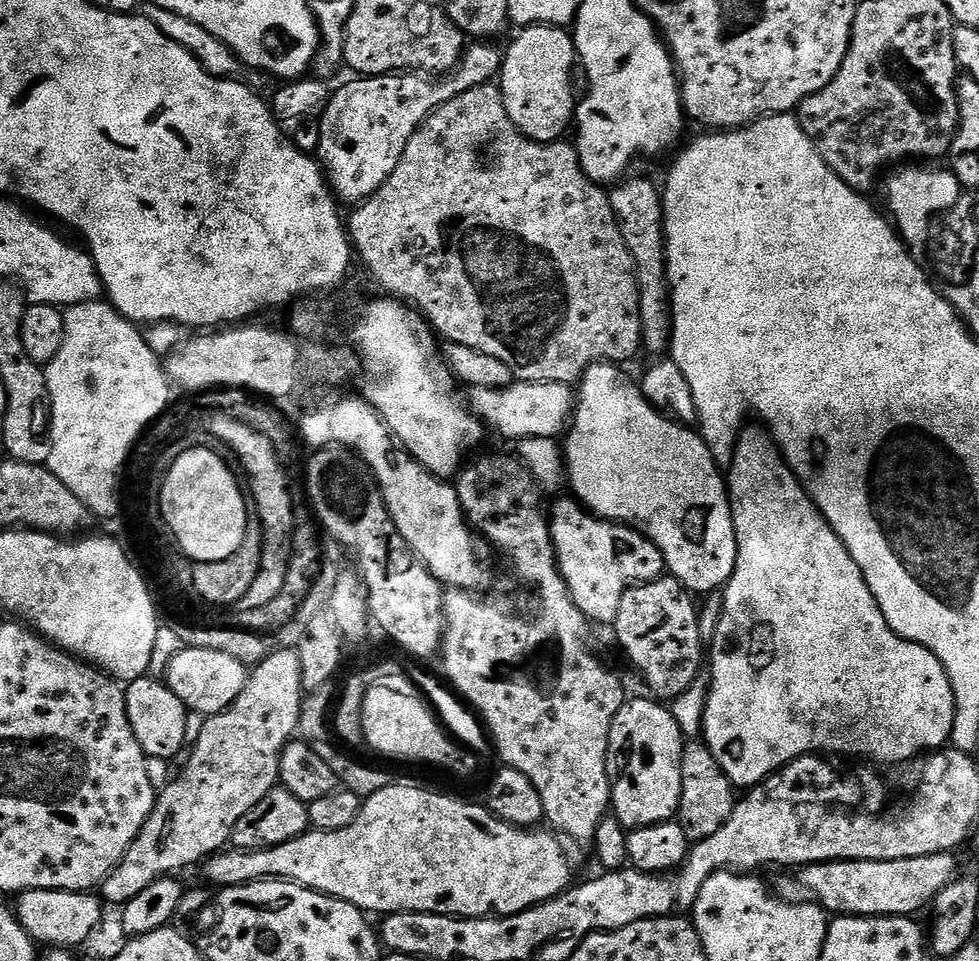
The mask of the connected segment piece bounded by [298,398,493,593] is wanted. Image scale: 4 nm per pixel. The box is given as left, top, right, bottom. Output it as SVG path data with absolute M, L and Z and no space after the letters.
M336 400L306 413L300 424L298 420L298 436L309 444L309 449L349 448L360 457L384 496L398 534L402 534L408 549L441 585L452 590L479 593L484 590L480 588L491 582L493 553L466 523L455 487L447 479L423 468L409 452L405 452L367 400Z

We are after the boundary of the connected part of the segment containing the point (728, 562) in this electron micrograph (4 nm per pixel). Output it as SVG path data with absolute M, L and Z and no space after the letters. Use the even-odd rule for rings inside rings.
M595 364L584 372L583 380L578 384L578 395L574 400L574 419L566 432L566 476L572 480L572 488L575 499L579 500L589 512L606 520L615 520L619 523L629 525L638 532L644 533L648 539L662 550L664 563L667 571L675 576L689 592L693 594L712 594L723 589L728 579L732 576L732 571L736 565L736 535L734 534L734 522L732 521L732 505L728 502L728 490L725 477L716 469L717 457L710 454L708 447L704 445L699 431L690 429L683 423L669 418L663 411L656 409L647 398L640 393L639 387L635 383L628 381L628 376L624 373L623 367L614 364Z

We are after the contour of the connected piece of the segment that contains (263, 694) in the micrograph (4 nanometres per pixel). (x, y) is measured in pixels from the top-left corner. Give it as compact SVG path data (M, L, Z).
M284 648L281 652L269 651L268 657L251 669L242 694L225 712L209 716L200 725L200 732L187 753L188 765L180 772L180 777L169 779L168 784L158 792L156 805L146 818L146 826L134 838L130 850L118 862L118 866L100 885L98 892L103 903L123 906L128 904L146 886L158 882L163 876L180 874L191 864L199 865L217 855L231 841L234 826L242 814L250 814L270 790L277 787L280 778L280 755L288 741L297 735L300 727L300 705L304 702L306 689L302 682L302 662L299 651Z

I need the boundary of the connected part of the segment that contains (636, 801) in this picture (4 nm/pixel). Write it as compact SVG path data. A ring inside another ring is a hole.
M625 699L610 726L606 754L608 781L612 787L610 808L625 830L661 824L680 811L682 750L686 737L663 703L647 699Z

